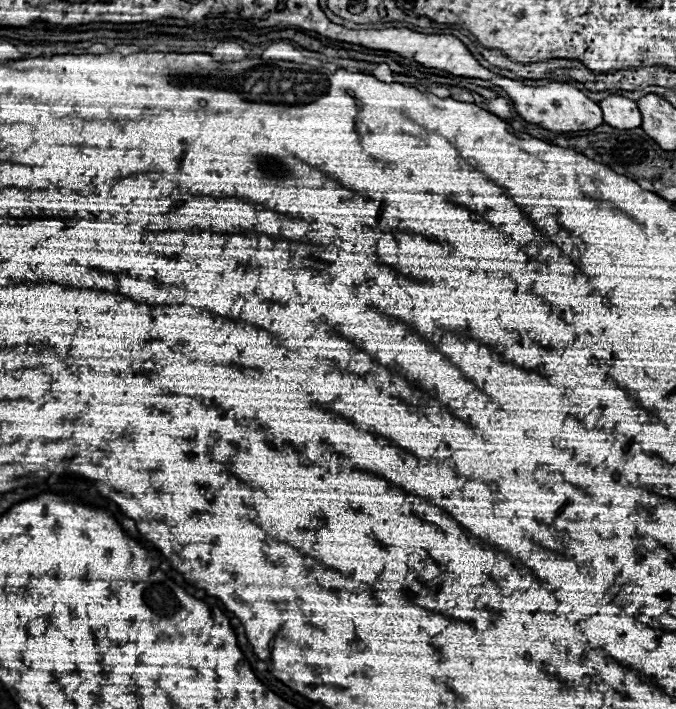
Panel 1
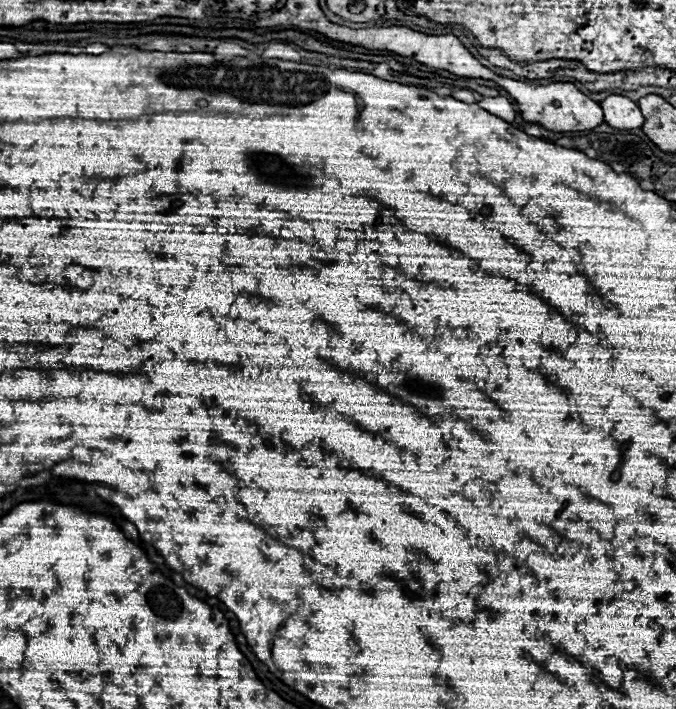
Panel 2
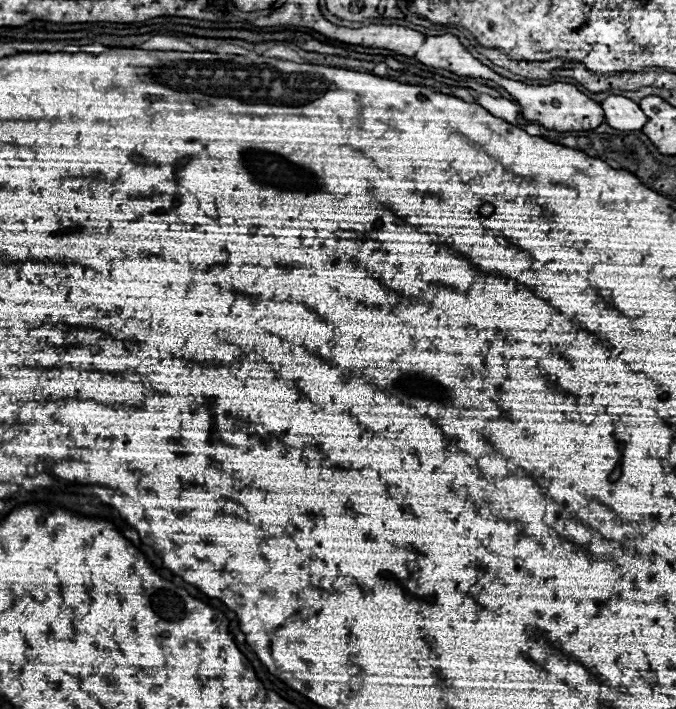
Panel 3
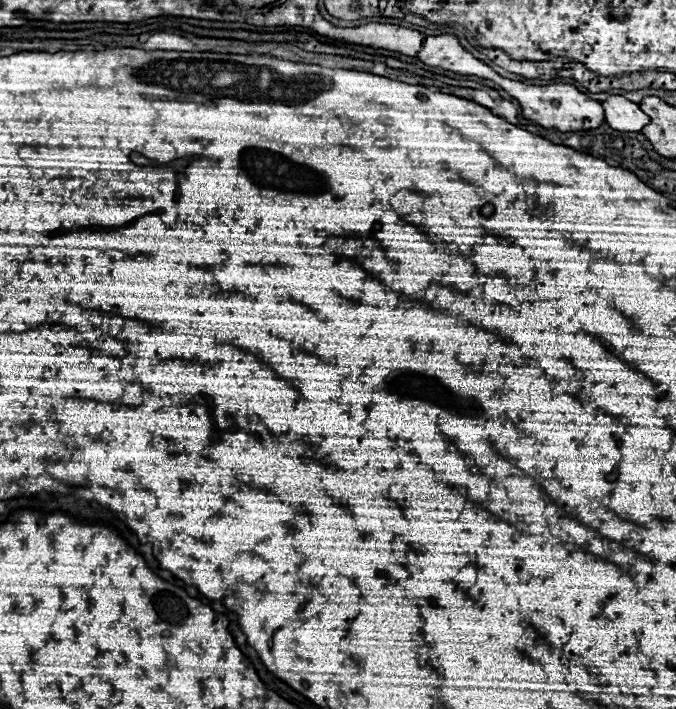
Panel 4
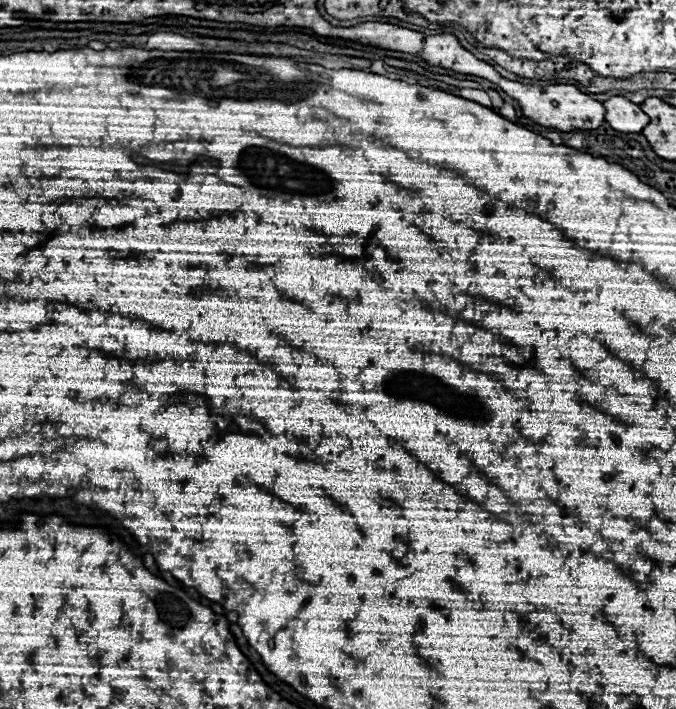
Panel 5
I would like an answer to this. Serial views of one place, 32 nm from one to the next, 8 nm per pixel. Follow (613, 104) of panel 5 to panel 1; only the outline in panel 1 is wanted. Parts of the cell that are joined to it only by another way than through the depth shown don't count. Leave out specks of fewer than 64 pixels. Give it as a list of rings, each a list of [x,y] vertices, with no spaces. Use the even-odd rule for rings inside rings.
[[[608,96],[600,102],[600,108],[604,112],[604,122],[618,130],[630,130],[642,126],[642,116],[634,100],[624,96]]]

